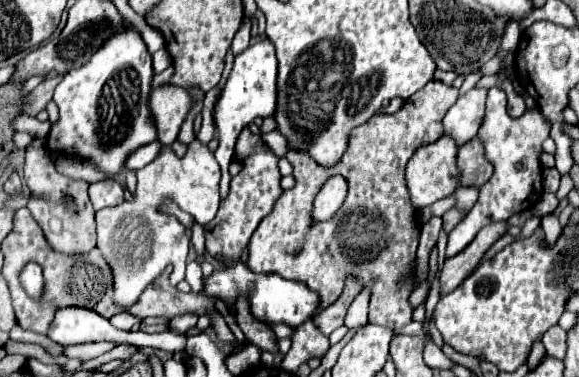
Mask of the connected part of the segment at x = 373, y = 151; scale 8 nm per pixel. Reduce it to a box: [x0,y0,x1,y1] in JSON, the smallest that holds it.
[248,81,458,327]

